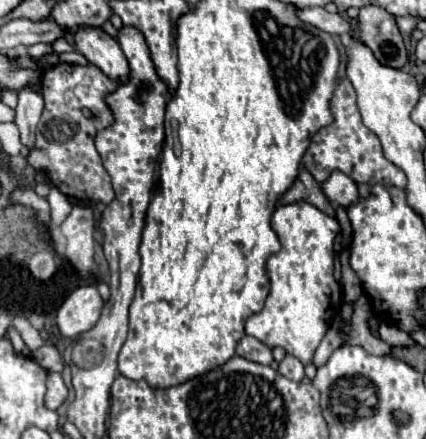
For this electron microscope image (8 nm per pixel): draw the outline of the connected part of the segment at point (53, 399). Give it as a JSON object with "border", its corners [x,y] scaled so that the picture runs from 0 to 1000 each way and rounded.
{"border":[[[115,850],[110,859],[110,895],[106,895],[106,923],[115,932],[134,932],[157,909],[157,882],[138,850]]]}

